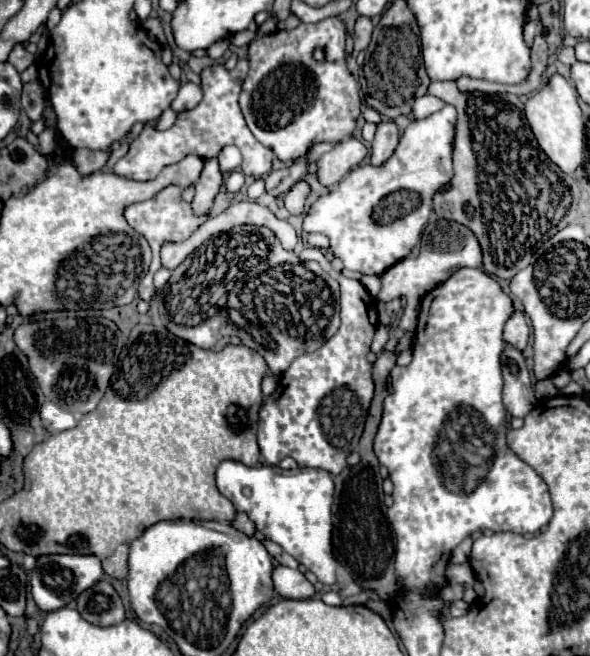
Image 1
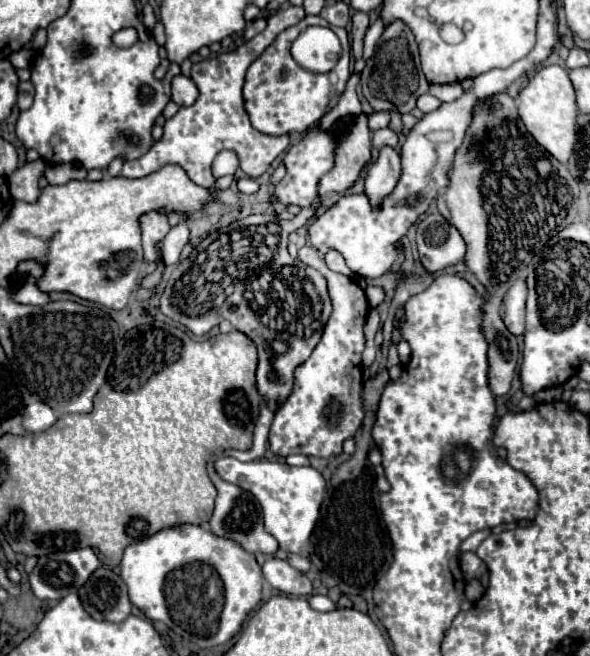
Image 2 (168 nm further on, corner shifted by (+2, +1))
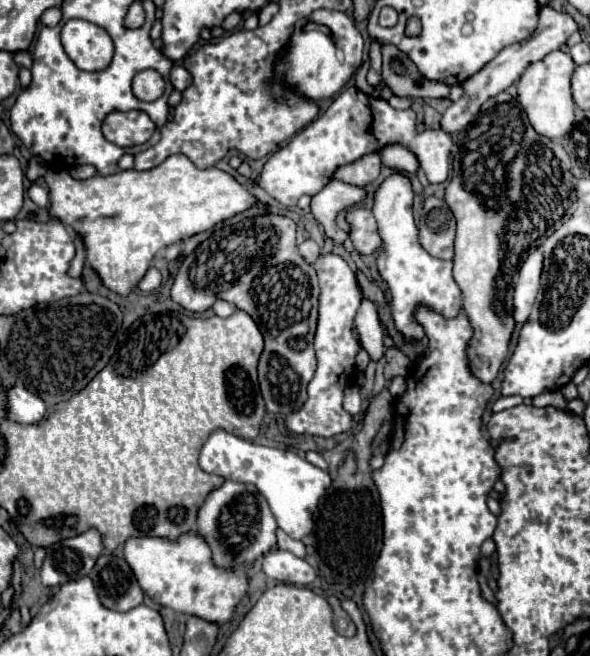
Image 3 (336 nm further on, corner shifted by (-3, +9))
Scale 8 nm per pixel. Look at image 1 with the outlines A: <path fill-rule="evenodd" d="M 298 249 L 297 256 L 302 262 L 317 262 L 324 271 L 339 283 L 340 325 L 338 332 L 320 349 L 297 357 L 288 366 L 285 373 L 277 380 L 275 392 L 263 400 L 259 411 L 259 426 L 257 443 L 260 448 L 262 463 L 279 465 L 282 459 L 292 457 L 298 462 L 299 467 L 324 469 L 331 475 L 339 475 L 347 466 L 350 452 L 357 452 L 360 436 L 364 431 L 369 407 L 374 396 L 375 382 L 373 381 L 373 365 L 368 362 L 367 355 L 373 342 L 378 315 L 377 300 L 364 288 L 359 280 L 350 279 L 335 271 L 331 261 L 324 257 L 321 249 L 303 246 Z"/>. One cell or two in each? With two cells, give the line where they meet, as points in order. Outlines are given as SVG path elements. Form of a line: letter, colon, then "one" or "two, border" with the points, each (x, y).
A: one

